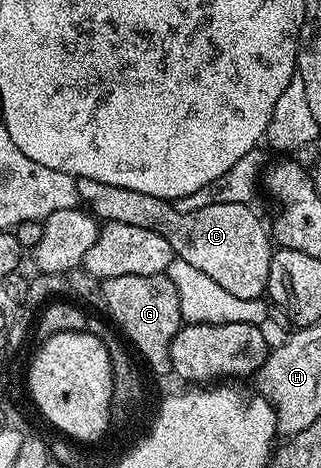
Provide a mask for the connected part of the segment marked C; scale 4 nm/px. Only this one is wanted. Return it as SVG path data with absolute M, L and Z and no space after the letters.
M78 177L76 190L79 191L80 202L100 222L109 224L111 222L130 224L131 227L146 228L162 235L172 247L174 256L191 267L198 268L203 274L208 275L226 288L231 295L239 299L260 300L265 294L269 279L269 268L273 255L273 241L264 227L260 217L252 210L253 207L241 203L217 203L208 204L198 211L181 212L174 202L169 202L161 196L144 194L141 191L128 190L127 187L116 187L109 183L96 182L95 179Z

